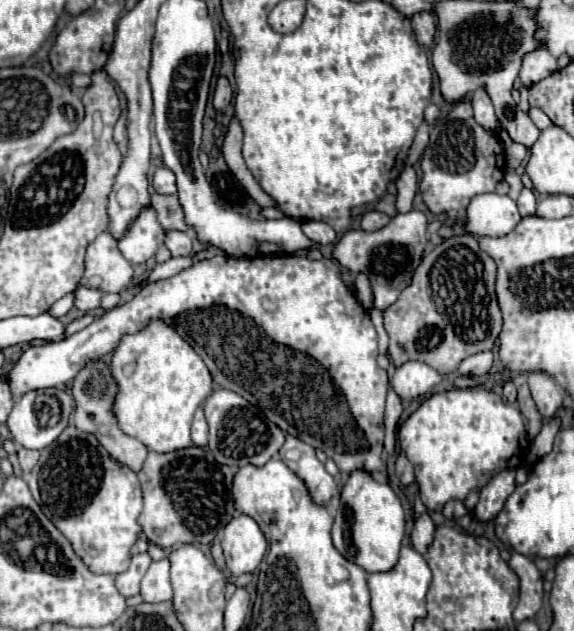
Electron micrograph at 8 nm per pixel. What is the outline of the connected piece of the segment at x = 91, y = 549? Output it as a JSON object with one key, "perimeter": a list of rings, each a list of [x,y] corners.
{"perimeter":[[[73,424],[61,432],[61,436],[49,446],[41,450],[41,458],[37,466],[27,474],[29,490],[35,498],[35,502],[41,506],[43,514],[63,532],[63,536],[73,544],[75,552],[83,558],[83,562],[89,566],[95,574],[119,574],[129,568],[129,550],[135,544],[135,540],[141,536],[141,526],[137,524],[137,516],[143,508],[141,498],[141,484],[137,480],[137,474],[131,468],[125,468],[119,460],[113,460],[105,448],[97,442],[93,434],[87,434]]]}

